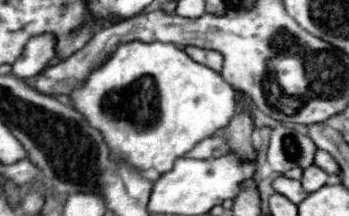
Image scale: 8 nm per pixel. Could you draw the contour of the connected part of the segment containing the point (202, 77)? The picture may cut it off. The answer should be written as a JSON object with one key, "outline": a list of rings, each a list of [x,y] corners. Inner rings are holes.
{"outline":[[[131,41],[131,43],[123,43],[119,45],[119,49],[111,55],[111,59],[101,65],[99,69],[95,69],[87,81],[77,87],[71,93],[73,105],[85,115],[85,119],[95,127],[101,129],[107,145],[111,147],[113,159],[125,157],[133,167],[139,169],[151,169],[155,167],[159,173],[167,173],[175,159],[183,157],[187,151],[191,151],[199,141],[211,137],[213,133],[217,133],[219,129],[227,127],[227,123],[231,121],[231,117],[237,111],[237,103],[235,103],[235,89],[221,77],[221,73],[193,61],[183,49],[179,49],[177,45],[171,43],[141,43],[141,41]],[[139,81],[151,81],[151,115],[147,121],[137,121],[133,117],[135,109],[131,105],[131,95],[129,89],[139,83]],[[109,95],[119,95],[121,101],[117,105],[113,105],[109,101]]]}

